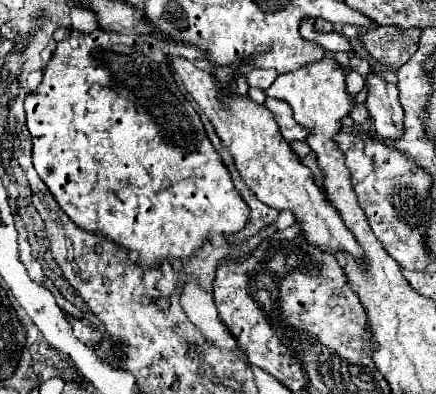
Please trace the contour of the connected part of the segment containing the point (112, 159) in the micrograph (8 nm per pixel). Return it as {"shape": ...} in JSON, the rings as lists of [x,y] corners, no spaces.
{"shape":[[[73,29],[69,39],[57,43],[53,59],[45,67],[45,75],[43,75],[43,81],[41,81],[37,93],[31,93],[25,99],[27,127],[29,127],[29,133],[33,137],[33,165],[35,165],[37,175],[45,181],[45,185],[49,187],[53,197],[57,199],[59,207],[81,229],[87,229],[93,233],[103,233],[111,241],[115,241],[117,245],[125,247],[127,251],[139,253],[139,267],[143,267],[143,269],[195,257],[197,251],[213,235],[225,235],[227,237],[231,233],[239,233],[247,225],[249,215],[251,215],[251,209],[245,203],[245,199],[239,195],[239,191],[235,189],[233,179],[231,179],[223,159],[219,157],[219,153],[211,145],[197,111],[183,97],[183,93],[177,89],[175,79],[173,79],[165,61],[167,61],[167,55],[159,47],[149,45],[145,35],[139,35],[137,31],[131,31],[129,35],[121,35],[121,33],[97,29],[91,35],[83,35],[83,33]]]}

